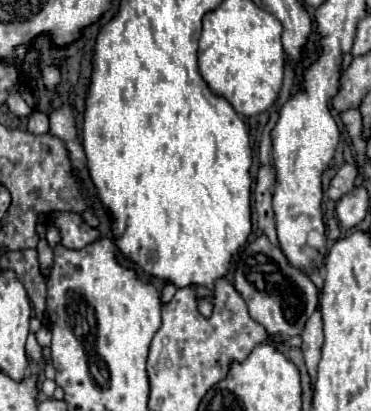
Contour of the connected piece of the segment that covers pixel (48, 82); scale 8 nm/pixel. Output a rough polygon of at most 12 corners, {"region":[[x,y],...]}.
{"region":[[40,67],[40,79],[48,89],[60,81],[56,67]]}

